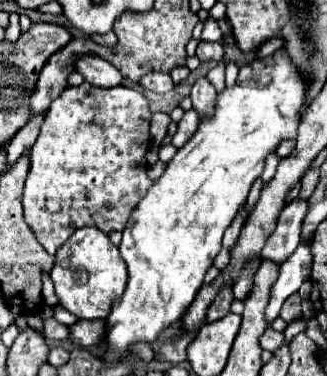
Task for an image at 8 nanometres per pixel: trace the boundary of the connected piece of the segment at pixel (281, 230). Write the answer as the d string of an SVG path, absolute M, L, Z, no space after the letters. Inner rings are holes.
M294 199L290 205L282 209L276 229L266 239L266 245L260 253L264 261L280 265L294 253L294 249L300 245L300 229L306 211L308 211L308 201L302 199Z

